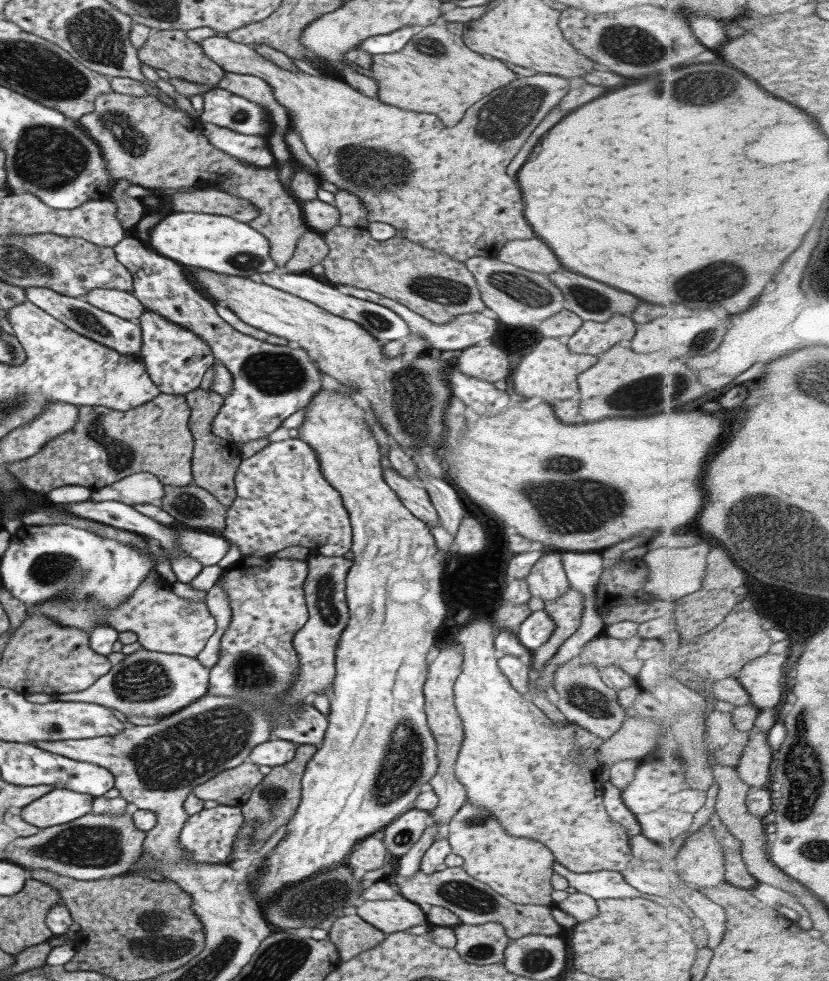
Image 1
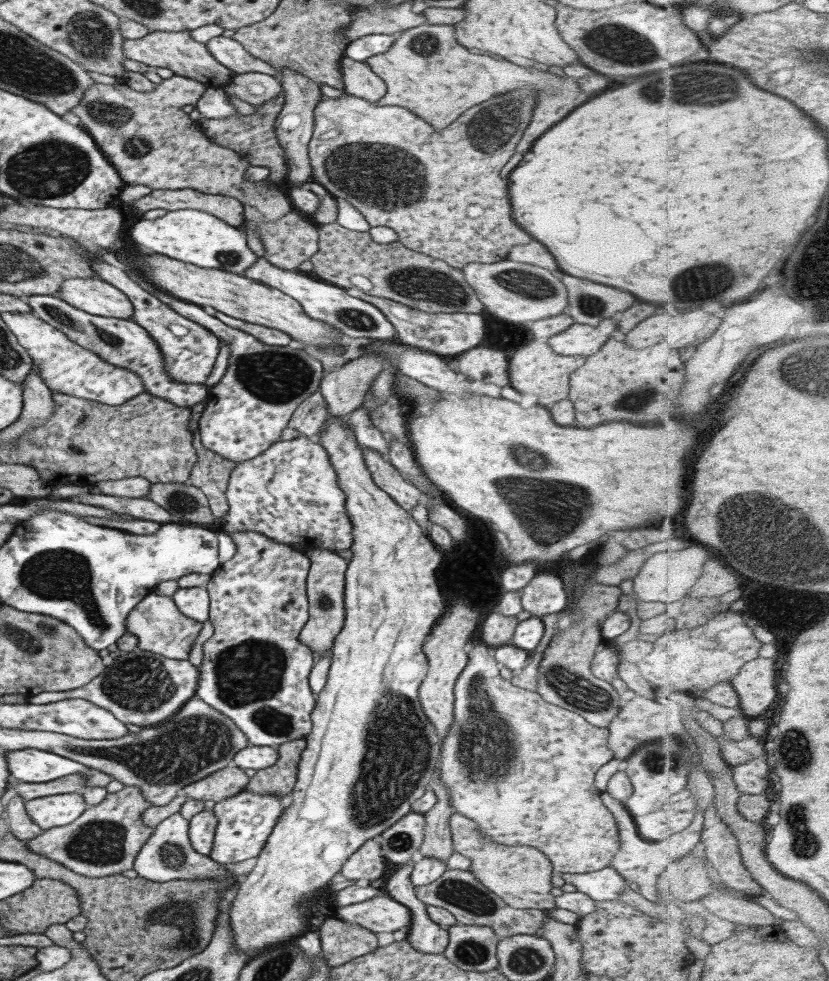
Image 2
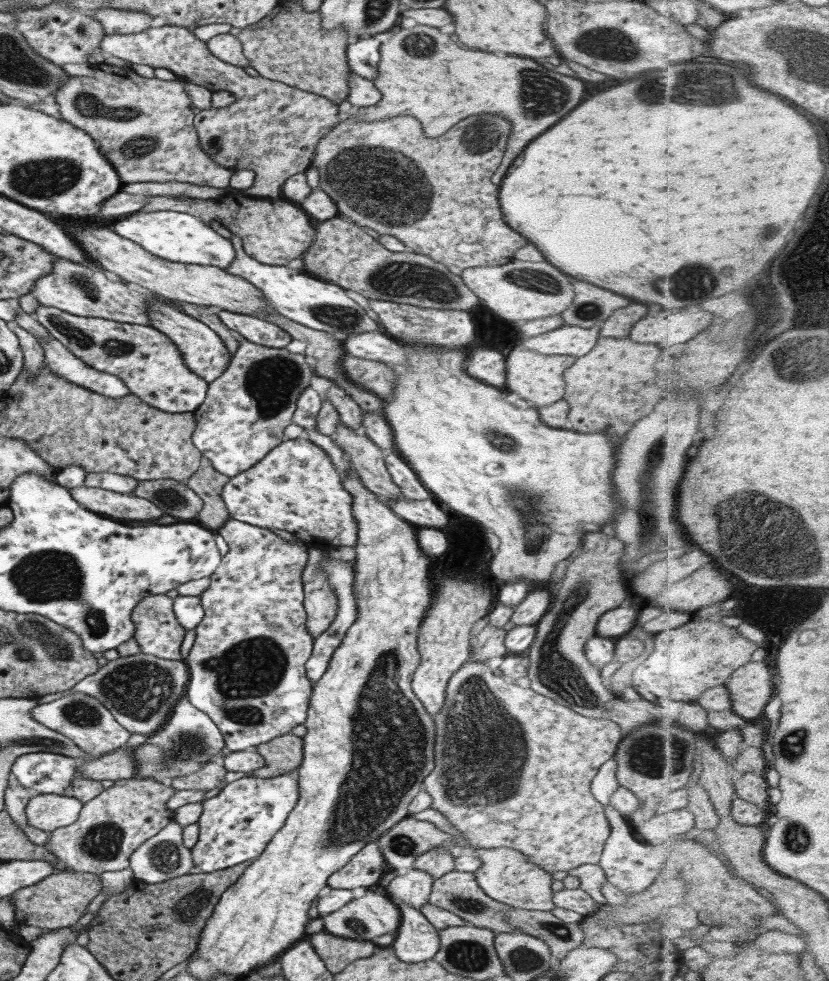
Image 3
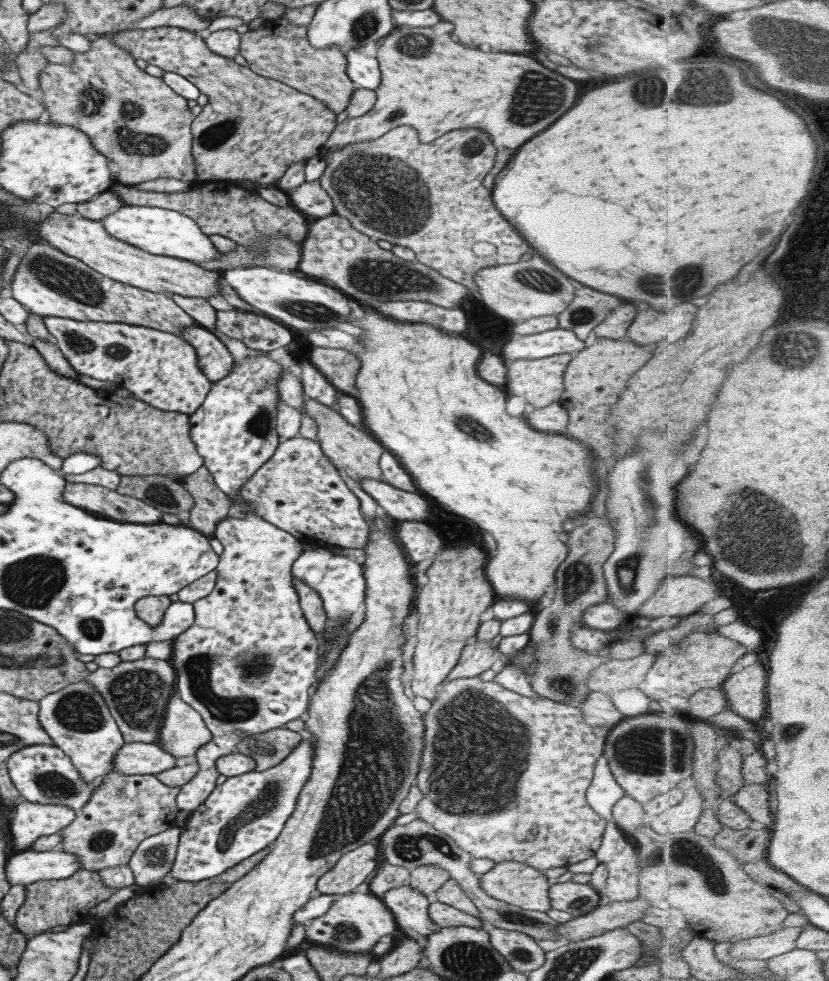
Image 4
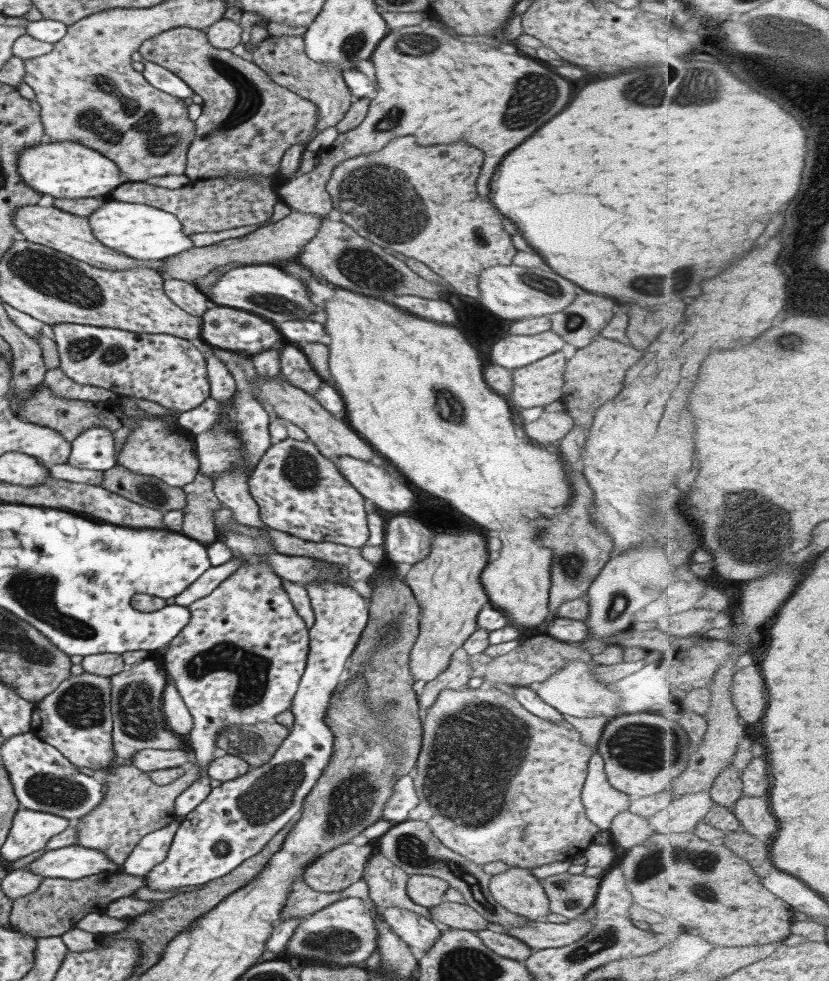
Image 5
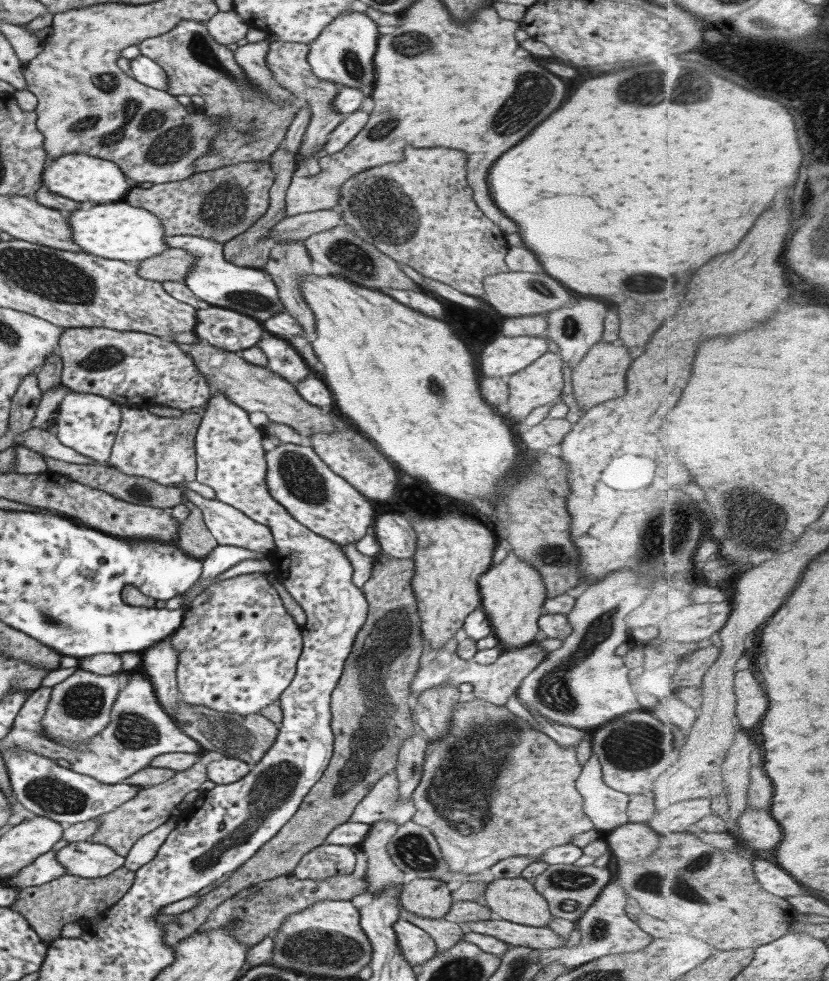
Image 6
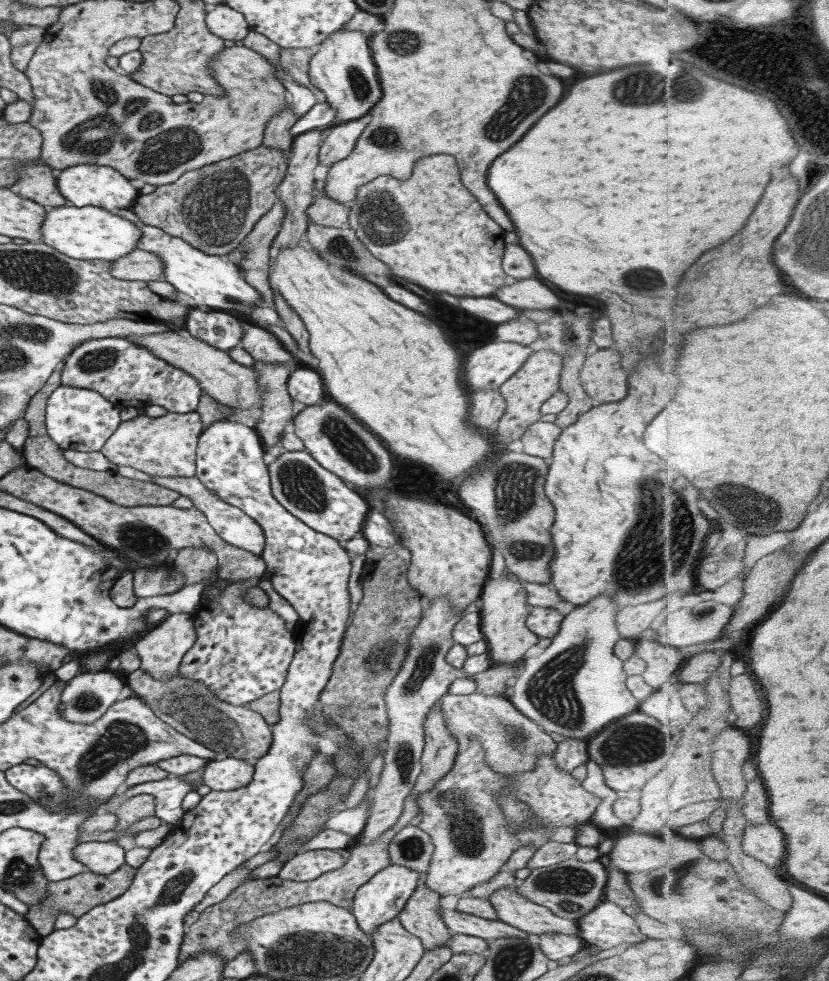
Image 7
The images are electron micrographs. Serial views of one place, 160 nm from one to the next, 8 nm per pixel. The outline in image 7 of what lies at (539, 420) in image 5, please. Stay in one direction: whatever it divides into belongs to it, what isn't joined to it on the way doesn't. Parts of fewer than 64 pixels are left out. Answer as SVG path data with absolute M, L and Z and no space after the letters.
M535 421L520 436L522 452L549 460L561 427L552 422Z

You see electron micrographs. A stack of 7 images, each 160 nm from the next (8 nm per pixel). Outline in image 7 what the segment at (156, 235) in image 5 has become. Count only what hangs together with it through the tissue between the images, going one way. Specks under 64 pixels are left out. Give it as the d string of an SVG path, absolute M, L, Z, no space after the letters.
M59 206L46 208L39 229L39 243L57 250L59 254L75 260L115 261L136 250L139 230L131 221L120 217L117 210L108 211L99 207Z

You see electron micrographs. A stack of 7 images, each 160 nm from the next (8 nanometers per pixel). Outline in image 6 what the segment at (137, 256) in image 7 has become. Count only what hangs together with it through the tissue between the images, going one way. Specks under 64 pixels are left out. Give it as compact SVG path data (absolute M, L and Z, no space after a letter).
M167 248L155 257L137 264L136 275L157 282L183 281L189 269L193 267L195 258L185 254L183 250Z

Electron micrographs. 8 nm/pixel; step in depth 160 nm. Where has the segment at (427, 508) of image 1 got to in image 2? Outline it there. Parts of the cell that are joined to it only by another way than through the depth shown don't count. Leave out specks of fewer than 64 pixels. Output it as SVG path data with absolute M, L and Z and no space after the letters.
M364 446L360 447L365 466L374 483L386 492L403 511L411 511L418 504L422 492L415 485L407 482L404 476L378 452Z

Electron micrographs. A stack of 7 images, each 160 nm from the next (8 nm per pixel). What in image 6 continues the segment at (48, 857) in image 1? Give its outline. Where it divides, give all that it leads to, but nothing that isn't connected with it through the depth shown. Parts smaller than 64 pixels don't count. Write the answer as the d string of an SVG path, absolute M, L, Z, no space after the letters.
M195 762L191 768L176 773L172 778L159 785L141 787L129 800L105 814L94 818L98 827L91 836L94 844L103 844L111 848L117 856L125 856L132 845L144 834L155 830L160 824L171 818L171 812L181 802L181 799L191 790L199 790L200 785L207 781L206 766Z

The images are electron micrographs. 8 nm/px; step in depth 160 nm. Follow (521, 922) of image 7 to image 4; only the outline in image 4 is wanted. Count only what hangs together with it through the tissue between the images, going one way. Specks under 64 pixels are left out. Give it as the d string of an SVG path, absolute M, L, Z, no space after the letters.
M501 861L494 865L485 874L480 875L479 886L483 892L504 903L528 910L546 913L550 909L548 888L551 881L542 871L535 870L523 863Z

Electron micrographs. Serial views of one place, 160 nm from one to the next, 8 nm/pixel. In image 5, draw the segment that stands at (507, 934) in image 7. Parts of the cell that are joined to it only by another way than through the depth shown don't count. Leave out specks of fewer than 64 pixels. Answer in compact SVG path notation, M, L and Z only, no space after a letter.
M575 919L567 920L563 924L553 924L547 920L535 920L524 922L521 926L498 926L491 922L487 923L486 929L493 932L501 932L514 936L529 945L535 951L543 949L560 949L583 938L591 927L593 920Z

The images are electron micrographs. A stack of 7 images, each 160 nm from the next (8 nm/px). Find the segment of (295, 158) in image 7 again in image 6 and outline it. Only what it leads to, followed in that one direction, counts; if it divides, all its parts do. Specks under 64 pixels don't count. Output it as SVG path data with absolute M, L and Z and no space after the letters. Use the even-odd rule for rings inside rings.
M273 41L268 43L268 51L265 55L266 67L271 71L272 77L279 86L288 90L299 102L304 103L311 112L308 125L302 136L298 152L295 155L299 159L317 154L317 147L324 144L328 134L342 121L343 114L337 112L332 105L332 100L337 94L337 86L334 82L318 79L310 69L306 61L308 45L285 41ZM281 241L281 243L269 244L271 250L269 252L269 258L267 263L263 267L263 270L268 274L269 278L275 284L277 288L277 298L279 298L279 304L283 306L285 312L295 318L295 320L303 328L304 334L309 334L315 330L315 319L311 309L307 307L307 304L303 302L301 294L299 294L299 285L302 276L311 274L310 269L311 260L309 259L306 248L303 246L301 241Z

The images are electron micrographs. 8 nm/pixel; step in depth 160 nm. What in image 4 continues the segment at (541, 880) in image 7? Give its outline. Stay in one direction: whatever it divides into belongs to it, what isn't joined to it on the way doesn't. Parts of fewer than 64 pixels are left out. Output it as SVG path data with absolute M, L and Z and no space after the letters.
M571 880L556 883L548 888L550 908L578 917L591 912L598 904L599 894L588 883L573 883Z

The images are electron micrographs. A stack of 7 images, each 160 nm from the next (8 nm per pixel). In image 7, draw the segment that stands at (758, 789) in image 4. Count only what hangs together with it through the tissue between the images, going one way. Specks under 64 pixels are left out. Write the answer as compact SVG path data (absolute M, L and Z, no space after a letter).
M749 824L744 832L743 850L775 870L779 864L785 863L785 834L775 824Z

